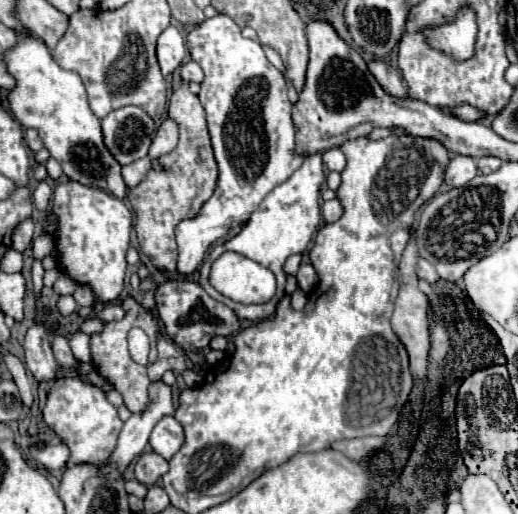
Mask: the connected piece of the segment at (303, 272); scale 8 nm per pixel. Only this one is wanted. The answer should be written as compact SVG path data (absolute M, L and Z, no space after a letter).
M310 263L300 265L300 269L296 273L296 279L298 279L298 287L302 291L306 291L306 293L318 283L318 275L316 275L316 271L314 271L314 267Z

